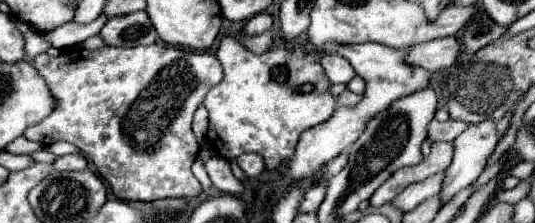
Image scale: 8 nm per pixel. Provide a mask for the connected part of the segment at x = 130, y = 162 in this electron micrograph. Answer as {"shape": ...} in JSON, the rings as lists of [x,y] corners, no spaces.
{"shape":[[[163,44],[135,48],[107,46],[93,52],[85,48],[73,48],[69,52],[61,52],[57,58],[39,54],[33,60],[33,66],[47,80],[47,86],[57,98],[57,108],[43,122],[27,128],[25,138],[41,142],[43,146],[49,146],[57,140],[67,140],[79,146],[83,156],[95,164],[97,172],[109,182],[113,194],[119,200],[153,202],[163,198],[193,198],[201,194],[201,184],[191,172],[191,166],[199,154],[191,120],[207,90],[223,78],[223,70],[215,54]]]}

